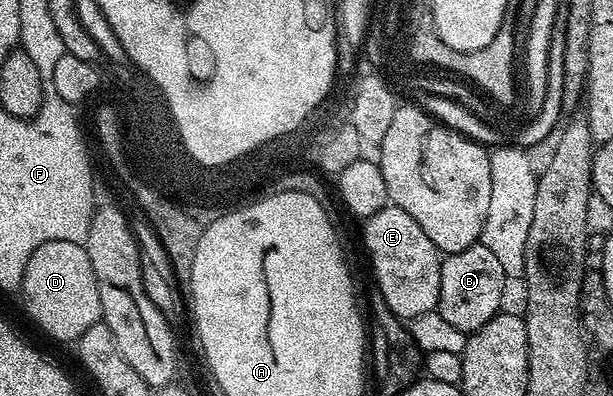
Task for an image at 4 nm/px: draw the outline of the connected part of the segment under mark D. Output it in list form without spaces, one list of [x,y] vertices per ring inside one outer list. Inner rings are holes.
[[[45,242],[45,246],[37,246],[25,266],[21,297],[27,307],[27,316],[47,336],[55,340],[71,340],[78,342],[89,330],[89,326],[100,323],[103,319],[101,310],[101,294],[97,294],[97,278],[93,274],[93,266],[89,262],[86,247],[73,242]]]

